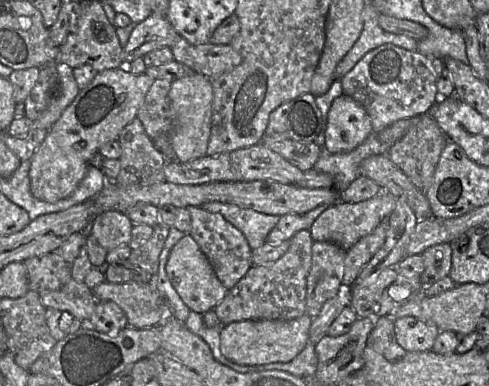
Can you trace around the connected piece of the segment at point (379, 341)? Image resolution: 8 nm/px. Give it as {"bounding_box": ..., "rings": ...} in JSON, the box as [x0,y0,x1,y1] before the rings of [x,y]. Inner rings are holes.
{"bounding_box":[367,315,407,362],"rings":[[[388,315],[375,318],[375,326],[368,337],[367,345],[390,362],[400,360],[407,353],[398,344],[394,331],[394,319]]]}

